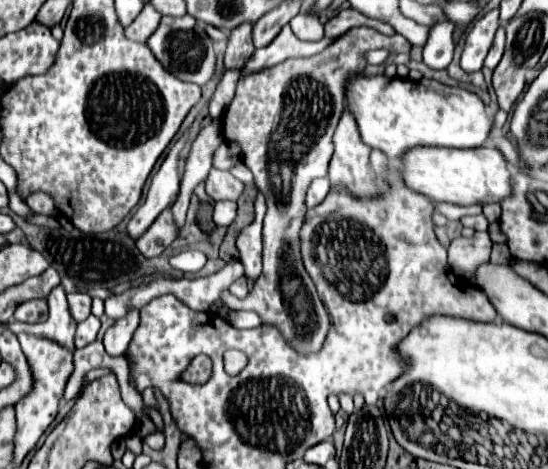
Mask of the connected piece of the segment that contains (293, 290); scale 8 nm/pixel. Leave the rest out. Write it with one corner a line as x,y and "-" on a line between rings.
356,27
334,39
322,53
308,59
288,59
274,67
254,71
250,75
242,75
236,85
234,99
224,115
224,137
226,141
234,141
242,149
242,161
254,175
254,185
266,197
266,217
264,217
264,269
262,275
254,281
252,291
246,299
236,299
228,291
222,293
224,303
230,309
250,309
256,311
264,323
276,325
286,341
300,353
318,351
328,333
328,313
318,299
316,287
302,265
300,255
300,229
306,217
304,197
310,183
316,177
328,175
328,165
334,153
334,131
342,115
346,87
350,79
360,75
366,69
366,53
374,49
394,49
394,53
408,53
410,43
402,35
384,37
382,33
370,27

